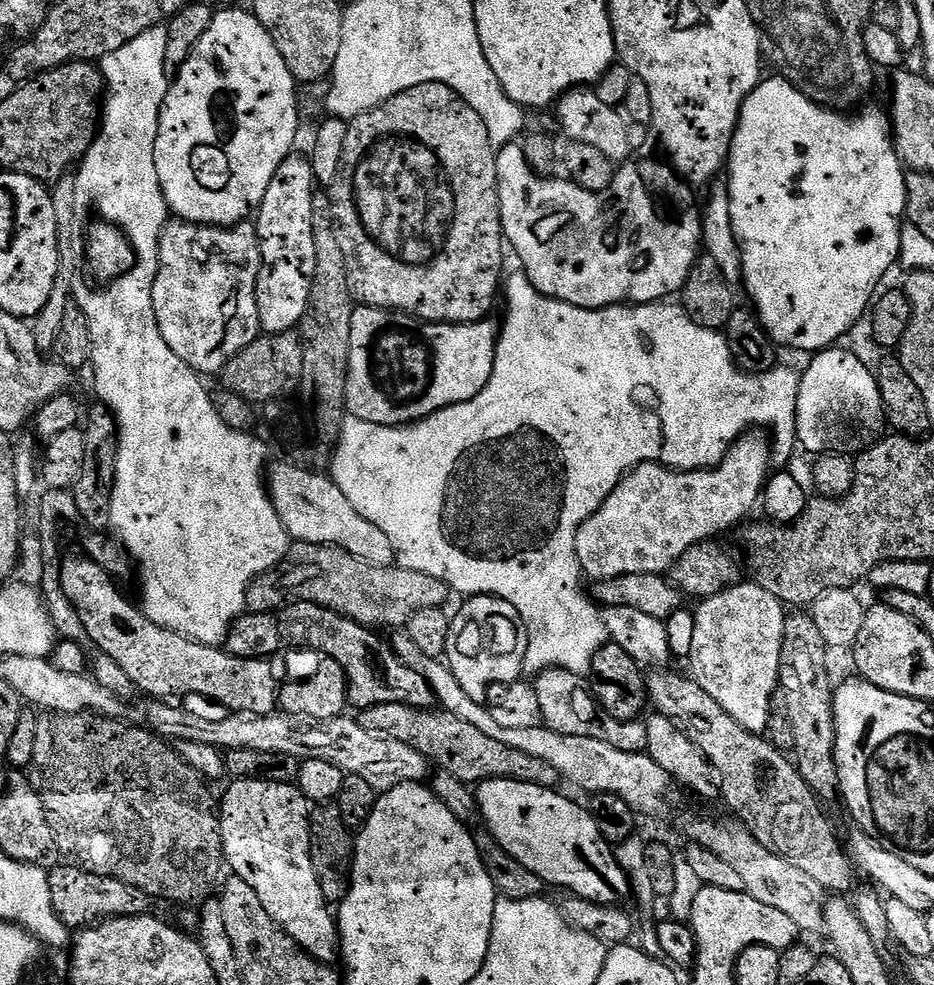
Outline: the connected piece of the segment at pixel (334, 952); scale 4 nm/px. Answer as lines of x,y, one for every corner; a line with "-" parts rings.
236,778
231,783
218,804
227,867
232,867
234,875
258,894
266,914
287,936
294,938
303,952
324,964
332,964
338,956
338,920
322,894
314,870
314,824
308,821
310,802
296,784
247,778

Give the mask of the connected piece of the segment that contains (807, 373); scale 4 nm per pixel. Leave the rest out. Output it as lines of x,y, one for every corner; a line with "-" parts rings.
844,346
826,348
809,360
812,361
808,369
803,369
796,395
796,439
799,447
824,454
829,450
848,450
859,440
871,441
879,437
886,417
877,373
873,369
871,372

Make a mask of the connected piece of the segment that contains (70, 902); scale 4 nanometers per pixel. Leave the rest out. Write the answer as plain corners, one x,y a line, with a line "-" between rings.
64,862
61,868
48,872
50,882
50,902
54,902
56,916
70,930
83,930
105,920
115,920
118,916
142,916
153,911
154,901
142,890
126,886
114,878
99,876
85,868
77,868
71,862

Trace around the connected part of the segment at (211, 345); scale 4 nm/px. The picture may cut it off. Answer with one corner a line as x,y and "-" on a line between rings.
169,219
161,234
160,269
154,281
154,318
166,346
195,372
223,373
224,368
246,346
260,339
260,315
256,287
260,277
260,239
252,222
215,228
213,224
191,224

